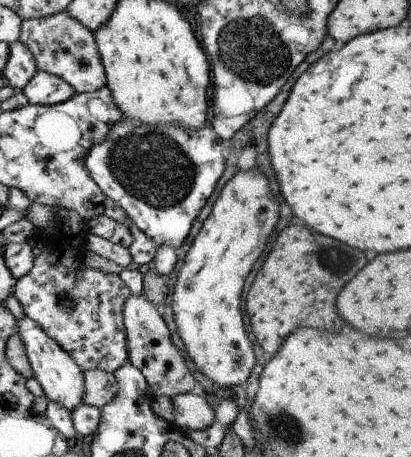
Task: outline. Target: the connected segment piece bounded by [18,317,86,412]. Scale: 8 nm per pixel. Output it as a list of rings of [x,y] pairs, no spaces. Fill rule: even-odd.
[[[22,318],[19,320],[18,335],[24,342],[26,348],[26,356],[28,357],[30,366],[33,370],[33,377],[39,381],[40,386],[43,388],[44,396],[52,402],[58,402],[60,406],[64,406],[66,410],[74,410],[80,404],[84,404],[84,387],[86,381],[84,380],[83,369],[72,360],[68,353],[60,348],[56,340],[52,340],[43,328],[38,326],[38,322],[34,322],[32,318]]]

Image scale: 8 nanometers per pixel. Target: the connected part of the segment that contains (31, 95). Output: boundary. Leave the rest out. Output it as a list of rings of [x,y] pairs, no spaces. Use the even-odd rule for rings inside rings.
[[[38,70],[30,83],[21,90],[30,105],[55,105],[66,102],[75,95],[67,81],[49,72]]]

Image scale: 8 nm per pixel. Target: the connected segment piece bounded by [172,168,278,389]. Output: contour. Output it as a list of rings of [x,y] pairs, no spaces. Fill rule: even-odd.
[[[258,168],[252,169],[239,170],[222,188],[210,216],[203,222],[202,230],[184,258],[184,265],[178,273],[172,295],[173,318],[176,321],[173,329],[180,335],[183,348],[192,358],[196,370],[220,388],[232,389],[238,384],[244,384],[256,364],[252,342],[248,340],[248,334],[244,330],[244,320],[242,320],[242,308],[240,308],[242,288],[250,270],[254,268],[256,258],[260,258],[260,254],[264,252],[268,238],[278,222],[278,204],[272,196],[268,180]]]

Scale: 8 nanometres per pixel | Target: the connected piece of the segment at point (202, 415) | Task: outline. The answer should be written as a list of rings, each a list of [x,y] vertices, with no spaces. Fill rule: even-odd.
[[[180,394],[172,398],[174,423],[184,430],[201,431],[215,421],[215,409],[202,396]]]

